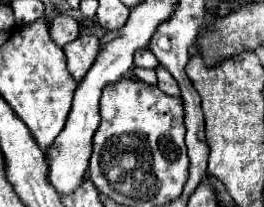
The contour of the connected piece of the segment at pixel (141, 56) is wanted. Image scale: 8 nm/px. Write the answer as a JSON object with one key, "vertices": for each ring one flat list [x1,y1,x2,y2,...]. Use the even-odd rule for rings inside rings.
{"vertices":[[139,48,135,52,135,66,141,66,141,68,157,68,159,66,159,60,155,60,155,56,147,48]]}

